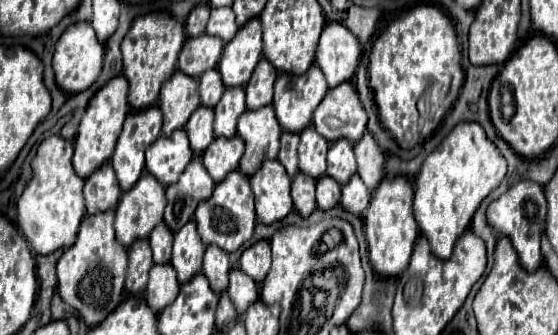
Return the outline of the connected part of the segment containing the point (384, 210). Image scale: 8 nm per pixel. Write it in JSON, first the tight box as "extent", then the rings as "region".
{"extent":[363,176,419,276],"region":[[[385,176],[373,190],[371,202],[363,212],[363,228],[369,244],[369,260],[377,274],[399,276],[409,264],[413,244],[419,236],[419,226],[413,216],[413,186],[405,176]]]}

